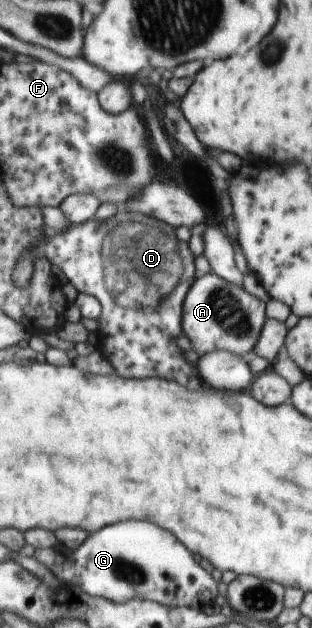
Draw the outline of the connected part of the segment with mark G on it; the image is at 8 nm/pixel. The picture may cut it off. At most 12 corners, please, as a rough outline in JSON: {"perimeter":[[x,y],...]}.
{"perimeter":[[111,525],[36,550],[65,586],[203,610],[217,585],[167,531]]}

